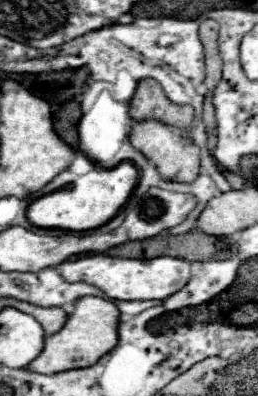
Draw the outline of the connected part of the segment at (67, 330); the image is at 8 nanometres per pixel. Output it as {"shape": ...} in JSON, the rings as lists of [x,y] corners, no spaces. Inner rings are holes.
{"shape":[[[82,297],[74,303],[74,311],[68,313],[68,319],[62,331],[46,337],[42,353],[34,359],[28,369],[34,373],[60,373],[78,367],[94,365],[102,355],[112,351],[118,343],[118,323],[120,311],[118,307],[102,297]]]}

